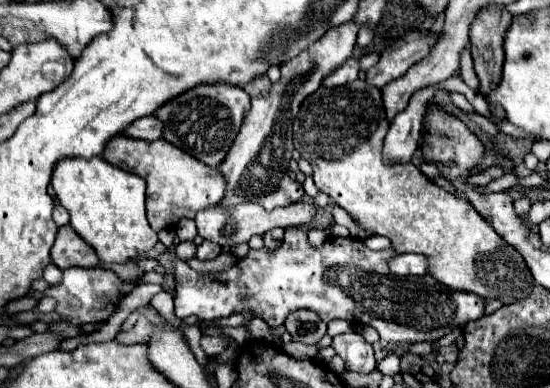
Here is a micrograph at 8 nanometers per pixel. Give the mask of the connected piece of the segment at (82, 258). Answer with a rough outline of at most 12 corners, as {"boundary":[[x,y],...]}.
{"boundary":[[69,224],[57,230],[53,264],[95,268],[95,250]]}

